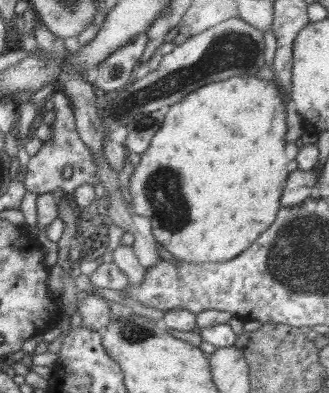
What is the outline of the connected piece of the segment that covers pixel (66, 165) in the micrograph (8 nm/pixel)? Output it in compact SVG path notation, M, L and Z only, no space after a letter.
M58 90L49 96L54 103L55 123L51 126L53 132L51 140L43 142L34 156L30 156L27 165L25 187L32 194L72 194L82 185L96 186L100 184L98 168L94 163L92 150L80 139L75 131L75 118L72 105L67 95Z

